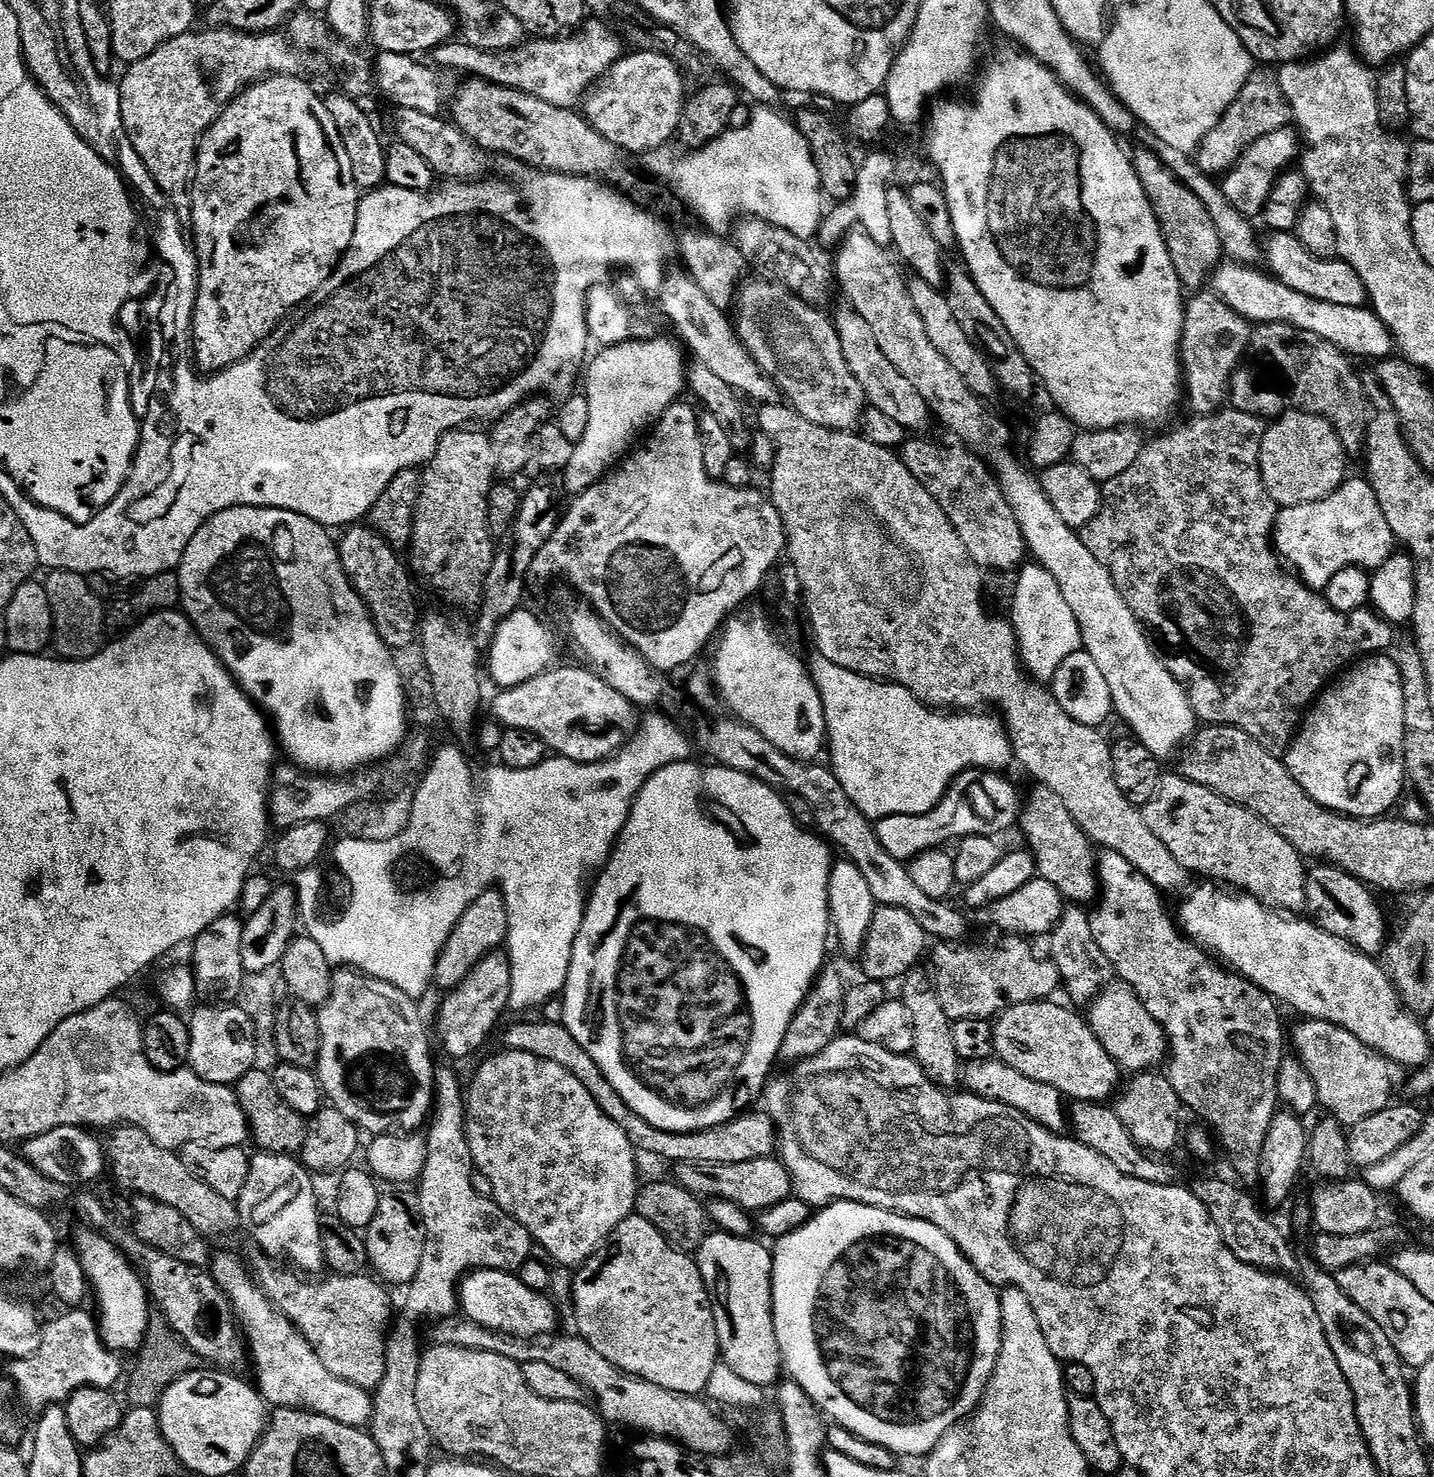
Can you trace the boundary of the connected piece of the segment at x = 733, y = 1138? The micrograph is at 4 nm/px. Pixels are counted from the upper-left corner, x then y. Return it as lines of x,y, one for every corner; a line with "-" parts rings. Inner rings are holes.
528,1020
525,1024
512,1024
504,1032
503,1047
513,1052
525,1052
538,1058
546,1058
550,1062
558,1062
558,1066
570,1070
570,1074
574,1074
574,1078
578,1078
578,1082
582,1082
582,1086
590,1090
590,1098
594,1098
598,1106
602,1106
606,1118
611,1118
613,1122
618,1122
618,1126
622,1126
622,1134
630,1138
637,1153
644,1155
645,1152
646,1155
657,1156
660,1160
672,1160
673,1165
754,1162
758,1158
777,1155
778,1129
764,1110
749,1110
722,1126
714,1126
701,1132
667,1132
658,1130
658,1126
650,1126
646,1118
638,1118
638,1114
634,1114
634,1110
630,1110
630,1106
622,1102
614,1086
610,1086
602,1070
598,1070
598,1062
594,1062
594,1058
590,1058
590,1054
582,1050
582,1046
578,1046
578,1038
574,1038
574,1034
570,1034
570,1030
563,1023
547,1024
544,1020

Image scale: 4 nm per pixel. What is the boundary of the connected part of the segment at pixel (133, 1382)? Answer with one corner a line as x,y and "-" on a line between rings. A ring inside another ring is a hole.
154,1308
148,1313
147,1332
141,1344
138,1358
126,1388
127,1405
133,1408
156,1408
165,1389
169,1388
174,1381
180,1380
185,1374
199,1371
202,1366
201,1360
185,1346
175,1334
167,1318
162,1311

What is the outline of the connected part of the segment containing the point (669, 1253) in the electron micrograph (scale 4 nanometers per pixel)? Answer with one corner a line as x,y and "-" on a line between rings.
633,1214
573,1276
575,1331
606,1362
679,1396
707,1393
710,1374
722,1357
712,1299
689,1253
675,1248
646,1218

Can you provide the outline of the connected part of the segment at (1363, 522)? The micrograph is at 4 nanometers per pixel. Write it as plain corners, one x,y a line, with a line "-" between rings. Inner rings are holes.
1345,479
1344,484
1334,494
1322,498
1318,502
1306,502
1306,506
1280,508
1276,513
1276,531
1274,547
1277,556
1289,569
1294,570
1307,588
1323,590
1327,588
1330,578
1338,574
1338,570
1347,568
1363,568
1375,570
1382,562
1394,555
1394,537
1390,530
1390,522
1386,522
1386,514
1382,514
1382,506
1378,506
1378,498
1374,498
1374,490
1368,485
1367,479

